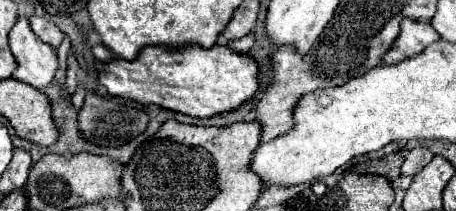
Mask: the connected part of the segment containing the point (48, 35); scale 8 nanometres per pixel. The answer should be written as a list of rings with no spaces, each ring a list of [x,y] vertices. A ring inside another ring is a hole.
[[[30,16],[28,22],[30,22],[34,34],[36,34],[38,38],[42,38],[46,44],[52,44],[54,48],[60,46],[60,42],[62,42],[62,32],[60,32],[60,28],[58,28],[56,24],[52,24],[52,22],[48,22],[46,18],[40,18],[40,16]]]

